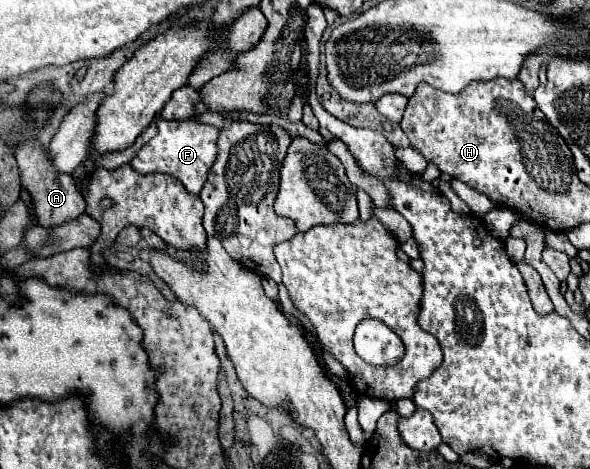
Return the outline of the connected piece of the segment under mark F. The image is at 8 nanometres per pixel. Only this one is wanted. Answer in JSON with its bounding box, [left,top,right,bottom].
[130,119,220,195]

